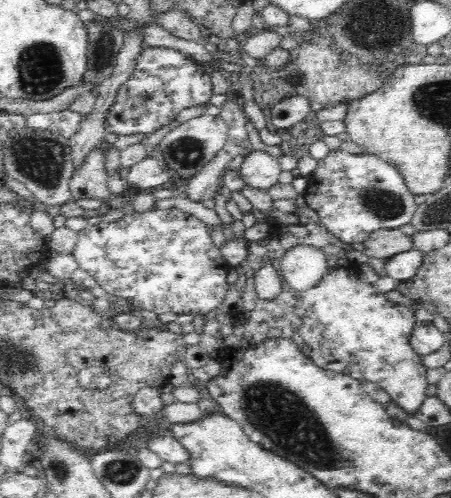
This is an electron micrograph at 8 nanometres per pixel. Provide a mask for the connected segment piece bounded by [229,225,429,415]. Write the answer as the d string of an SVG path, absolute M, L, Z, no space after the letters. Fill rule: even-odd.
M271 225L271 227L271 233L267 238L261 242L250 242L247 245L249 255L241 264L242 268L246 270L246 286L243 288L241 298L229 312L232 322L238 322L244 328L243 334L250 346L260 346L266 340L290 338L294 344L300 346L300 350L306 354L307 358L314 360L314 365L324 370L345 374L363 383L372 382L390 395L390 406L397 405L398 408L403 408L406 414L415 415L426 400L426 390L428 390L429 384L426 377L428 368L423 364L423 357L416 352L411 343L412 333L418 323L414 310L411 307L393 304L376 289L376 286L356 279L352 269L357 266L351 264L351 254L346 252L342 243L337 238L330 236L330 233L320 232L320 234L308 234L305 238L298 238L292 233L281 232L278 225ZM296 245L310 245L312 248L321 250L327 258L328 272L314 288L294 290L284 281L282 294L278 298L262 300L256 290L256 272L265 266L262 257L270 254L273 267L279 269L284 254ZM296 320L298 322L306 320L308 326L288 326Z

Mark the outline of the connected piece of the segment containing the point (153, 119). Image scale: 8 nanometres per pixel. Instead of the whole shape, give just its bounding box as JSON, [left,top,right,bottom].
[104,47,214,136]

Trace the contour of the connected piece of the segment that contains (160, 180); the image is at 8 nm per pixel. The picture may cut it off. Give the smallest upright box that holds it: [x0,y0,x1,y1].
[126,158,174,191]

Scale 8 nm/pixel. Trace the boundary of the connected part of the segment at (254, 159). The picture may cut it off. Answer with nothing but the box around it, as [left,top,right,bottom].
[238,151,282,193]

